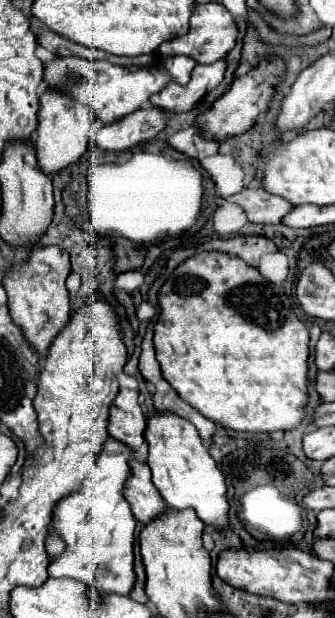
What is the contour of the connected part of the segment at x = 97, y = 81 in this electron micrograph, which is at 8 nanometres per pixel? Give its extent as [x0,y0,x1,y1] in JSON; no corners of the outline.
[45,55,197,125]

